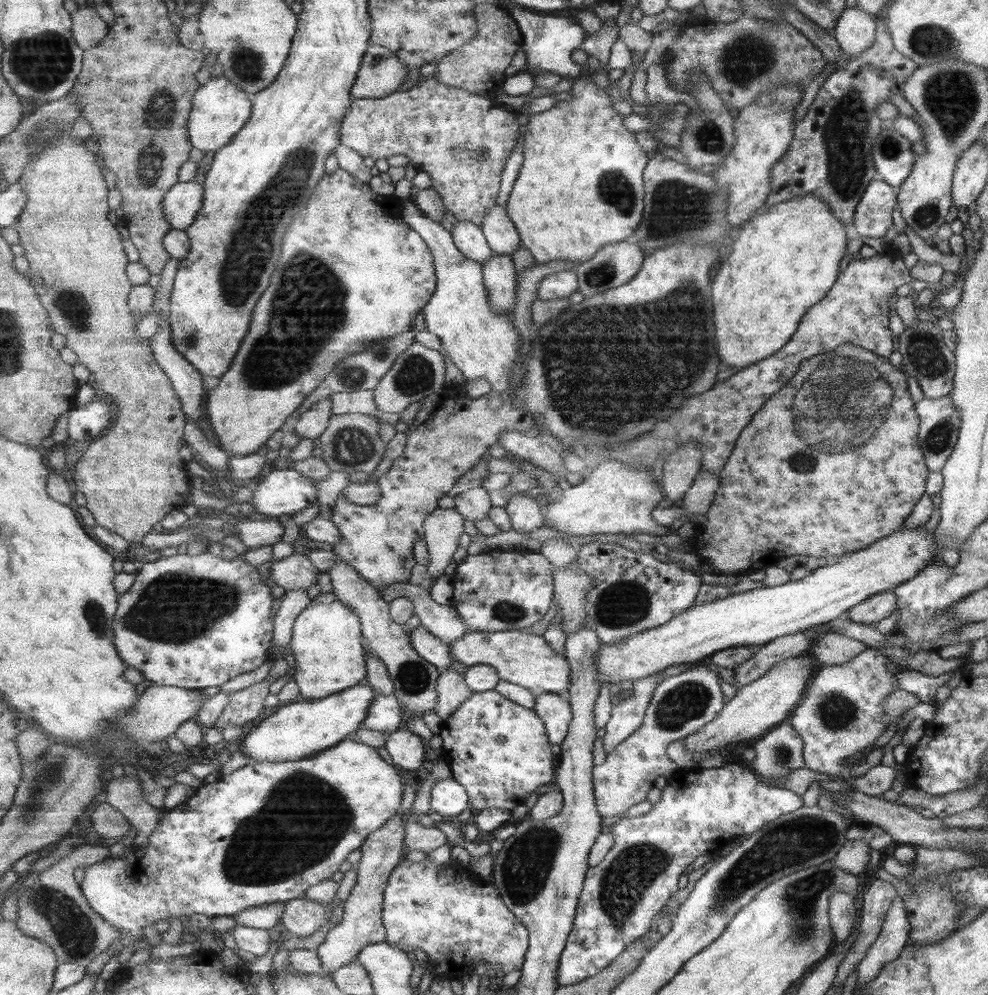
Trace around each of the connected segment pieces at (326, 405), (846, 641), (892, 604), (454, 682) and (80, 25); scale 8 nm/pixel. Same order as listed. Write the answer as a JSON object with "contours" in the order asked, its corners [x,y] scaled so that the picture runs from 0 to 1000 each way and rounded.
{"contours":[[[[328,401],[307,417],[301,427],[300,436],[304,440],[323,442],[334,429],[338,418],[340,417],[337,401]]],[[[838,635],[823,646],[819,655],[823,660],[830,662],[832,667],[848,669],[848,667],[861,665],[879,653],[880,650],[874,645],[860,639]]],[[[903,593],[883,597],[881,601],[868,605],[866,609],[862,609],[852,618],[863,625],[883,628],[901,620],[901,617],[908,612],[908,599],[906,594]]],[[[453,672],[446,677],[444,695],[445,707],[443,707],[441,717],[448,724],[455,722],[481,697],[475,691],[471,677],[460,672]]],[[[91,2],[79,8],[79,11],[74,14],[74,20],[78,41],[87,51],[101,46],[112,29],[99,9],[94,8]]]]}

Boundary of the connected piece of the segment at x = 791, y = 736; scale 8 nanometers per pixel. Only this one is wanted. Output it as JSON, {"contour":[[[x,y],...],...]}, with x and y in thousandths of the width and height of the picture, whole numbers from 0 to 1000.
{"contour":[[[794,725],[779,736],[772,738],[764,748],[765,761],[761,765],[761,772],[770,781],[785,782],[791,784],[800,779],[802,773],[813,772],[813,744],[809,736]]]}

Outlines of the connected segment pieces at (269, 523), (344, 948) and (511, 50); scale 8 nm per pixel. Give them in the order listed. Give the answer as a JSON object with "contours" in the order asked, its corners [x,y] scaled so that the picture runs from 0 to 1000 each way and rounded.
{"contours":[[[[277,523],[244,524],[240,527],[241,538],[252,553],[273,549],[289,539],[286,526]]],[[[407,817],[401,818],[391,830],[381,834],[366,850],[368,860],[362,869],[362,889],[356,895],[354,904],[350,907],[347,925],[334,934],[331,943],[322,952],[330,979],[329,983],[336,982],[338,977],[363,965],[364,957],[377,949],[391,947],[393,934],[389,929],[389,909],[391,909],[392,892],[397,877],[408,866],[412,856],[409,821]]],[[[486,3],[482,5],[482,18],[486,31],[482,33],[480,40],[460,50],[445,61],[442,79],[453,86],[462,86],[480,94],[488,94],[488,92],[499,94],[507,87],[510,89],[514,66],[518,66],[520,56],[526,52],[526,48],[529,48],[531,36],[529,28],[514,8],[504,8],[504,5],[497,3]]]]}

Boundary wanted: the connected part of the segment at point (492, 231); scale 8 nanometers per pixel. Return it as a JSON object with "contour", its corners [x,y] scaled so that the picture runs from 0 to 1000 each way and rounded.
{"contour":[[[504,205],[492,215],[490,233],[493,235],[497,248],[504,256],[519,256],[528,248],[526,233],[520,225],[520,221],[514,215],[512,207]]]}

